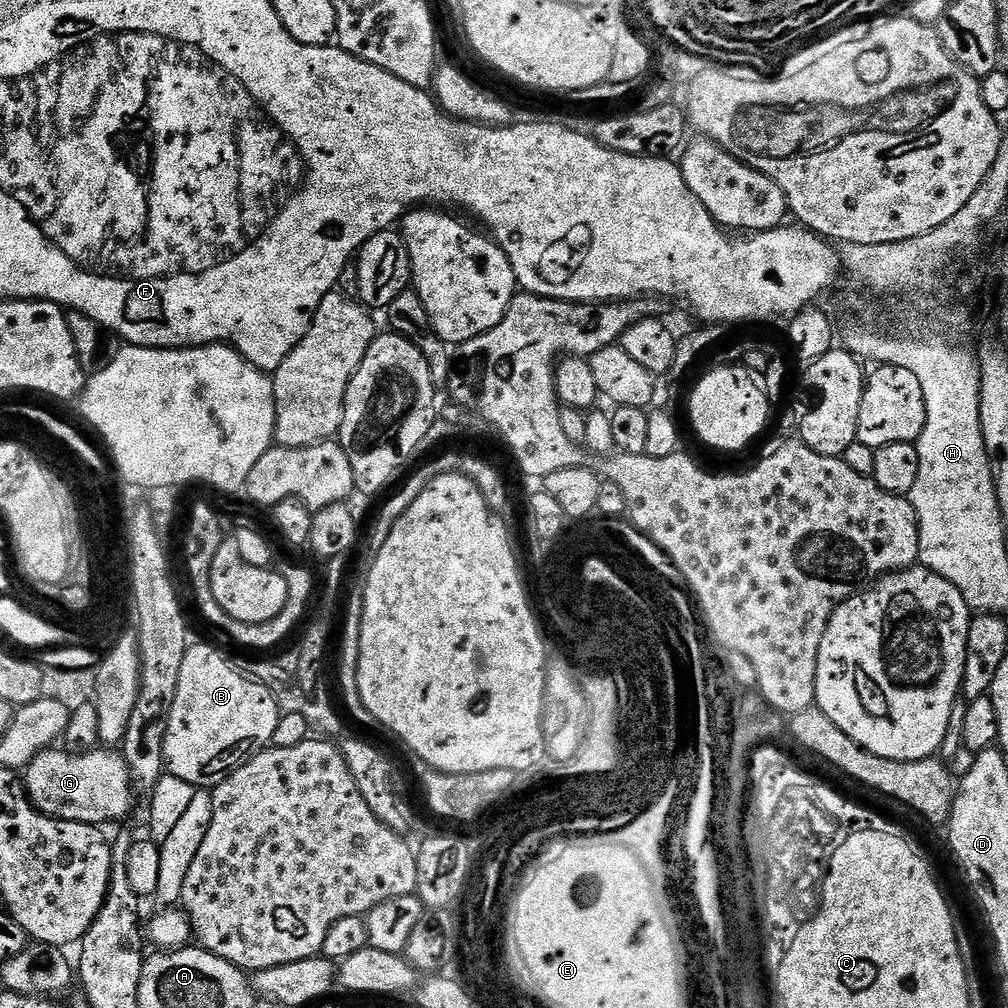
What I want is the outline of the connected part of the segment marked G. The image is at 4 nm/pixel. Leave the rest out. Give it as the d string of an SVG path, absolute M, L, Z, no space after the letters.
M60 746L47 748L29 762L22 783L32 805L56 820L105 826L132 812L132 775L123 755L116 750L74 753Z

